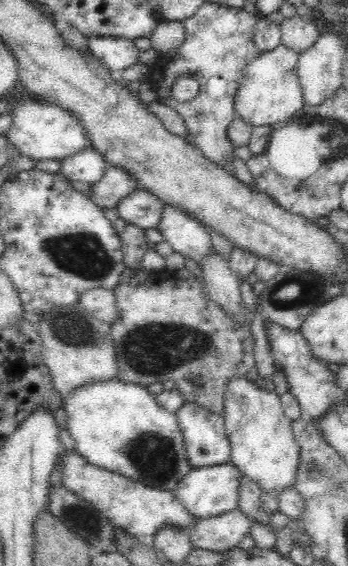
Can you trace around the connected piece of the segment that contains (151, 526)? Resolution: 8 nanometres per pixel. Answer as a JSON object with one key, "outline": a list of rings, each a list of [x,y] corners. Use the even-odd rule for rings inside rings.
{"outline":[[[75,450],[62,452],[66,454],[63,486],[83,498],[85,503],[91,503],[99,513],[136,538],[152,543],[157,531],[161,529],[174,527],[179,531],[189,532],[193,525],[197,525],[197,518],[187,511],[181,500],[171,491],[148,487],[112,471],[101,469],[89,463]]]}

